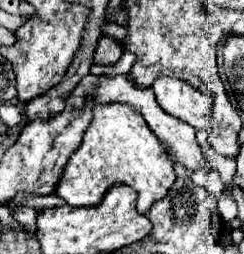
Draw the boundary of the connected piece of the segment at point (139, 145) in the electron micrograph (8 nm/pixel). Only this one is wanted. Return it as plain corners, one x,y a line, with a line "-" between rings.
95,105
93,121
83,135
81,147
71,155
55,195
73,207
97,207
113,185
129,185
137,191
137,211
147,213
153,203
167,195
175,179
167,147
161,145
139,113
133,113
129,105

